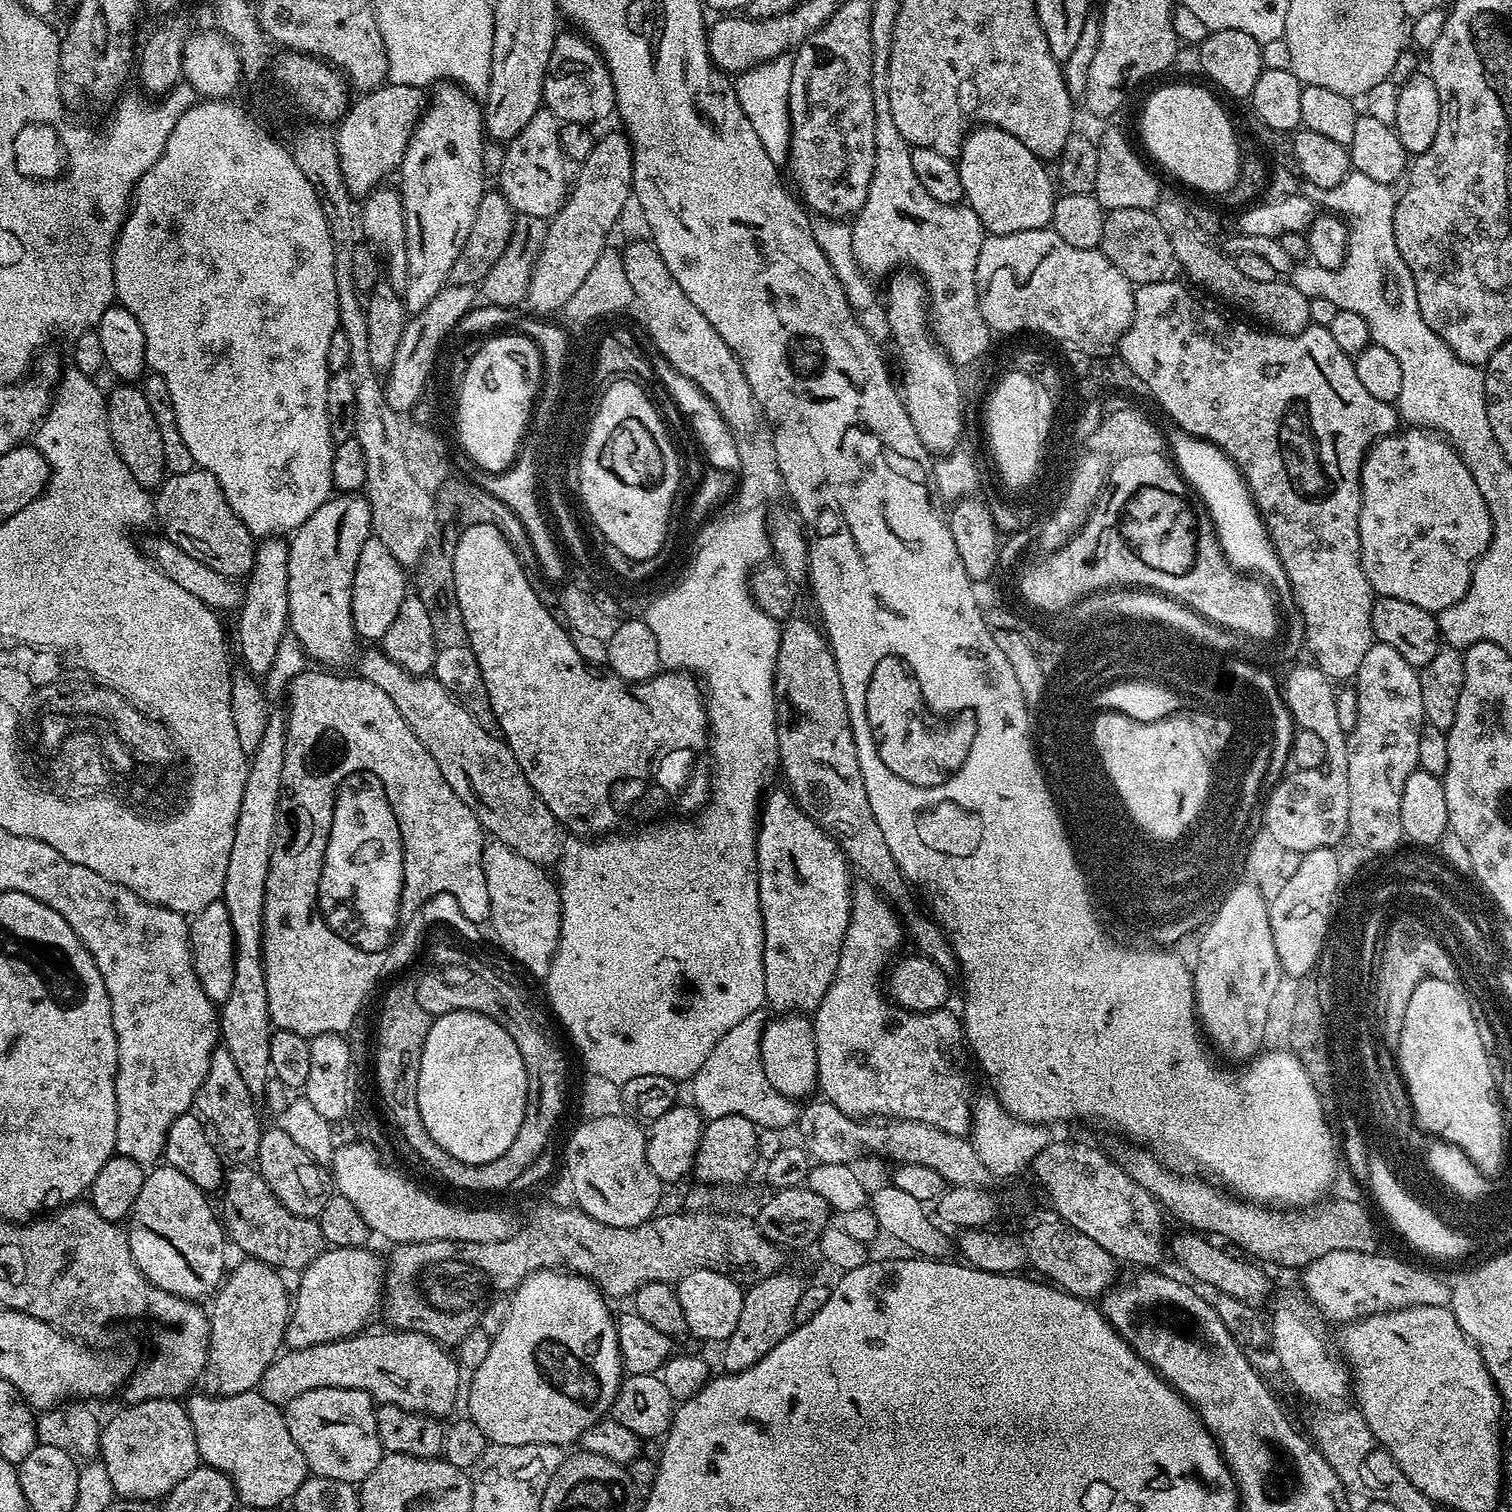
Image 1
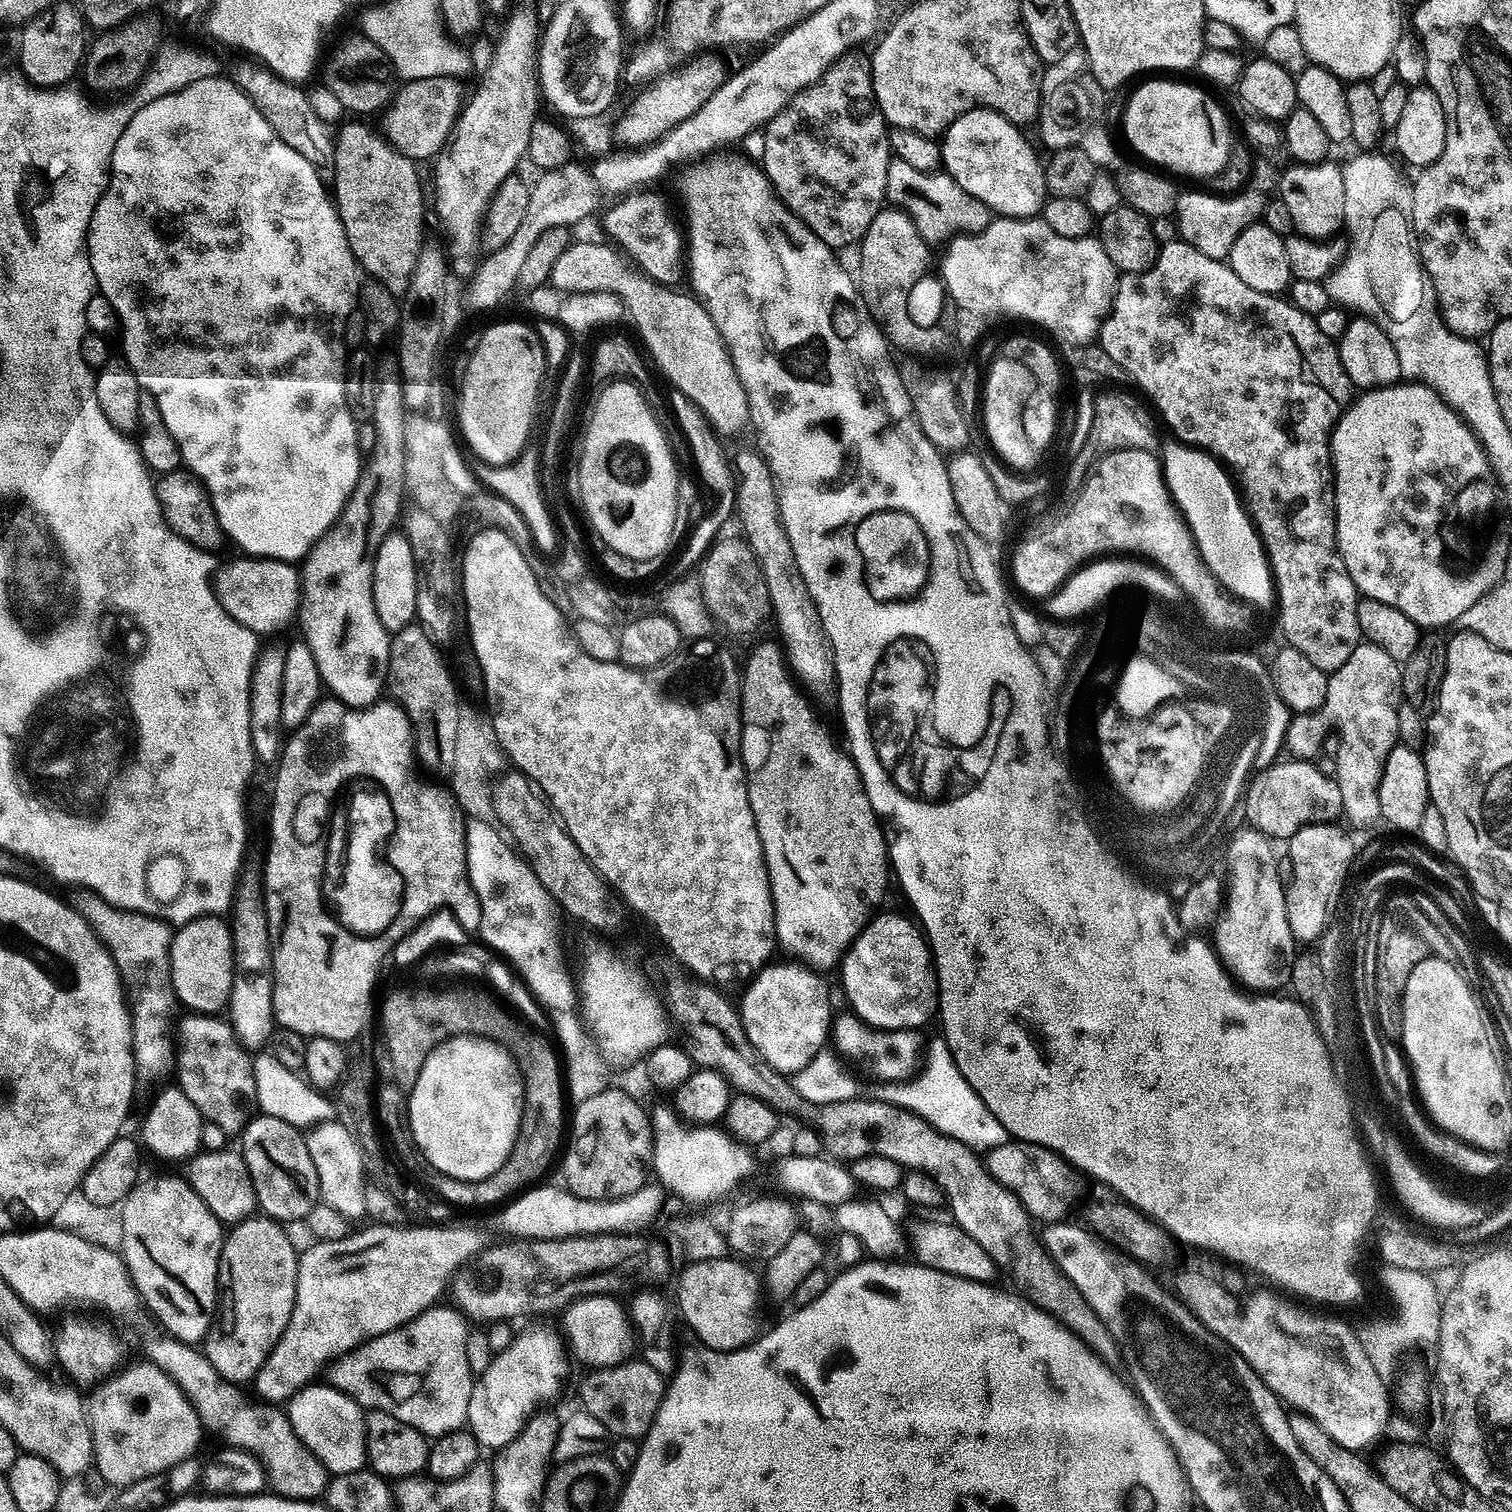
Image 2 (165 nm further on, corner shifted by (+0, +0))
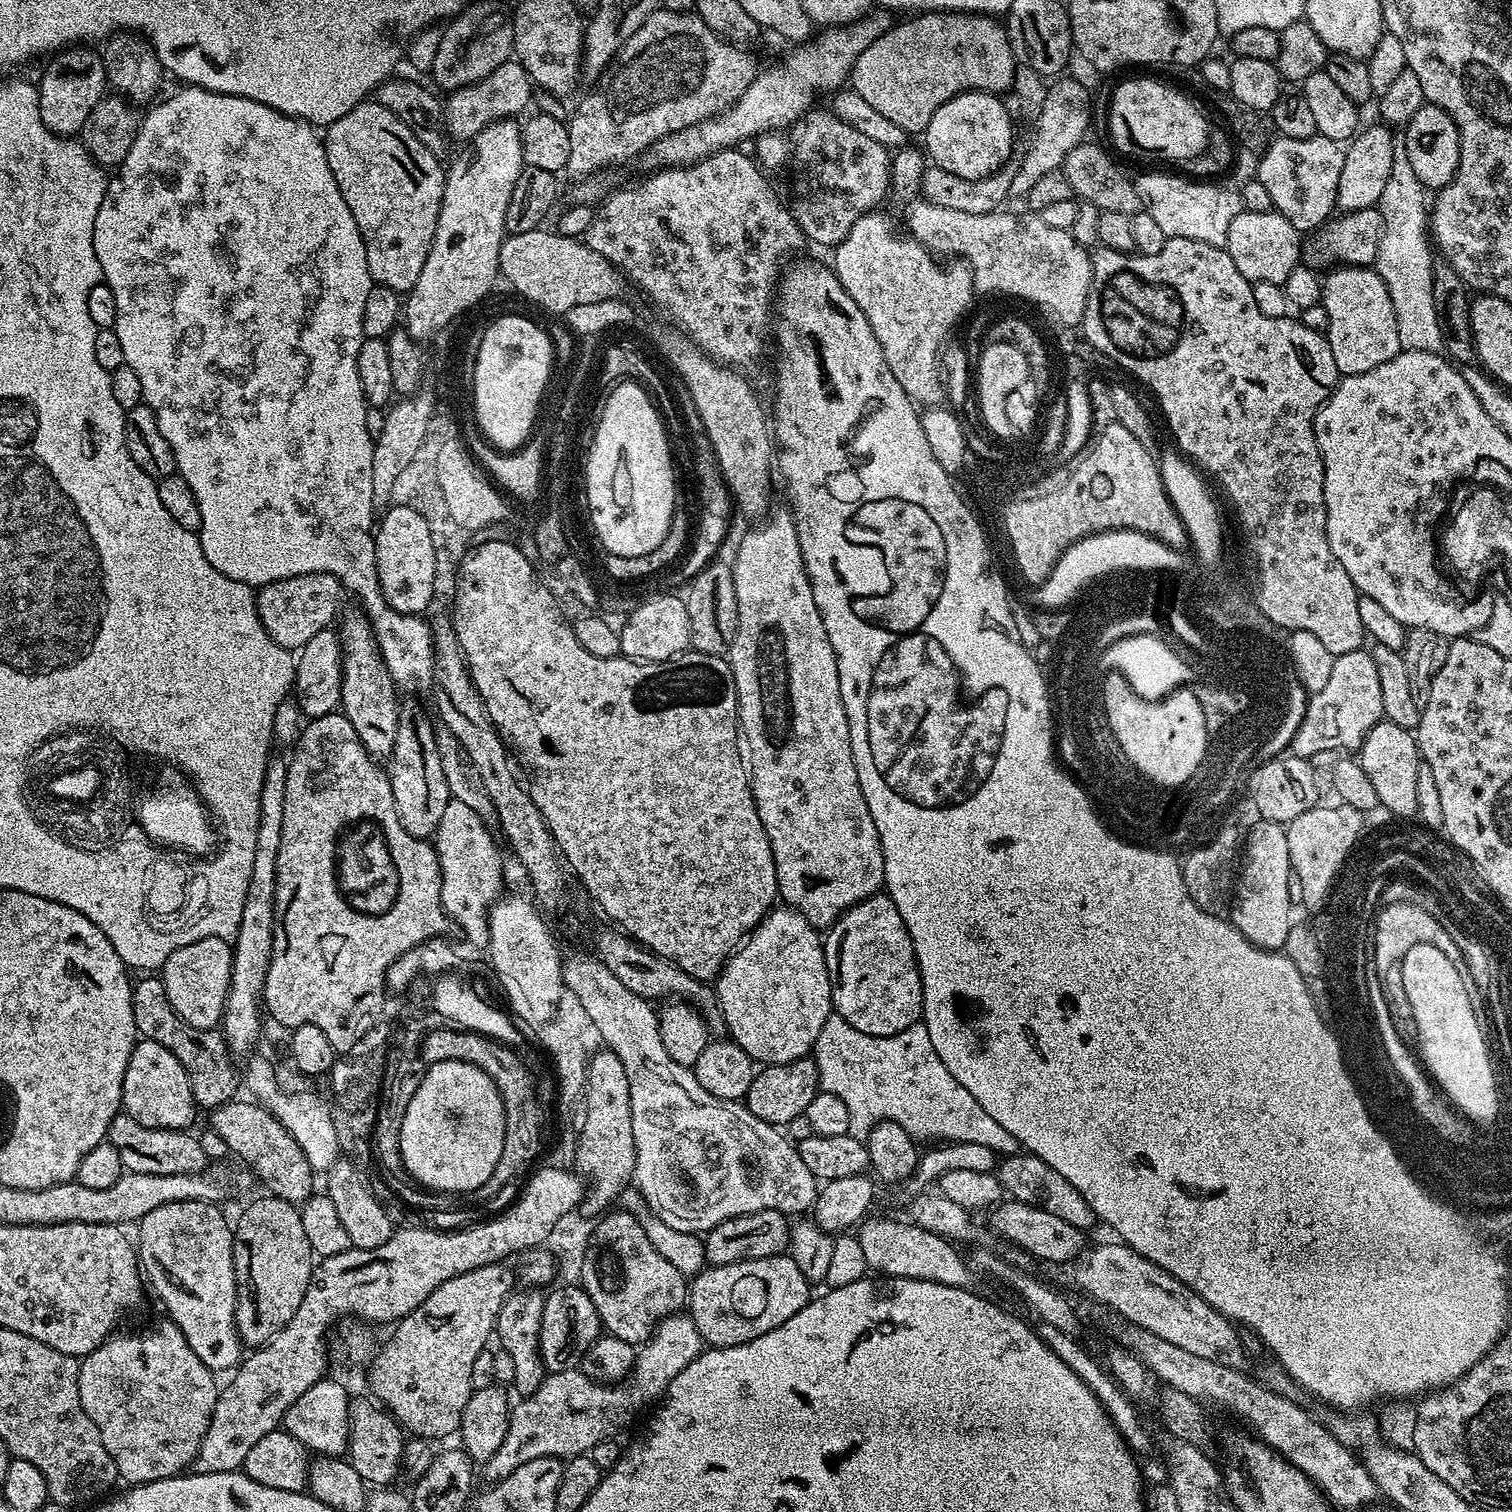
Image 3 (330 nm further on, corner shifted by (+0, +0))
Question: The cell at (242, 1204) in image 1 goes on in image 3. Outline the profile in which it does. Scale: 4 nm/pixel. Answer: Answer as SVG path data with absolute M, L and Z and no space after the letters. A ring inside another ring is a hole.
M117 1114L110 1122L107 1143L113 1144L125 1169L138 1174L198 1174L209 1167L209 1158L202 1152L197 1137L188 1130L142 1126L133 1116Z

